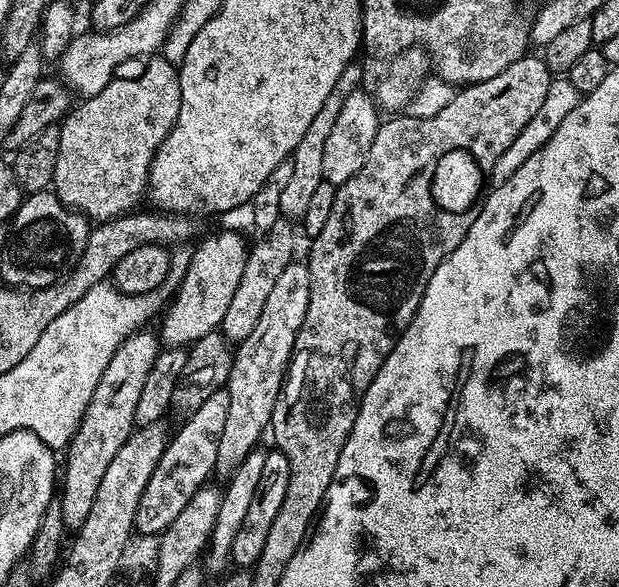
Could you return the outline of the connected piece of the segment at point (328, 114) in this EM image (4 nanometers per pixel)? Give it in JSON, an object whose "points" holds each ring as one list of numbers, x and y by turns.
{"points":[[355,60,345,67,341,76,337,76,337,84,333,84,333,92,329,92,329,96,325,96,325,104,321,104,317,116,313,116,313,120,309,124,309,132,305,132,305,136,301,136,301,144,297,144,297,148,290,156,289,161,293,164,293,176,286,186,285,192,281,192,281,215,297,220,302,217,305,208,309,208,309,200,313,197,313,191,316,190,317,184,324,181,321,163,325,156,325,140,329,136,329,132,333,132,333,126,337,124,341,106,345,104,345,100,354,90,360,89,362,81,363,66]]}

